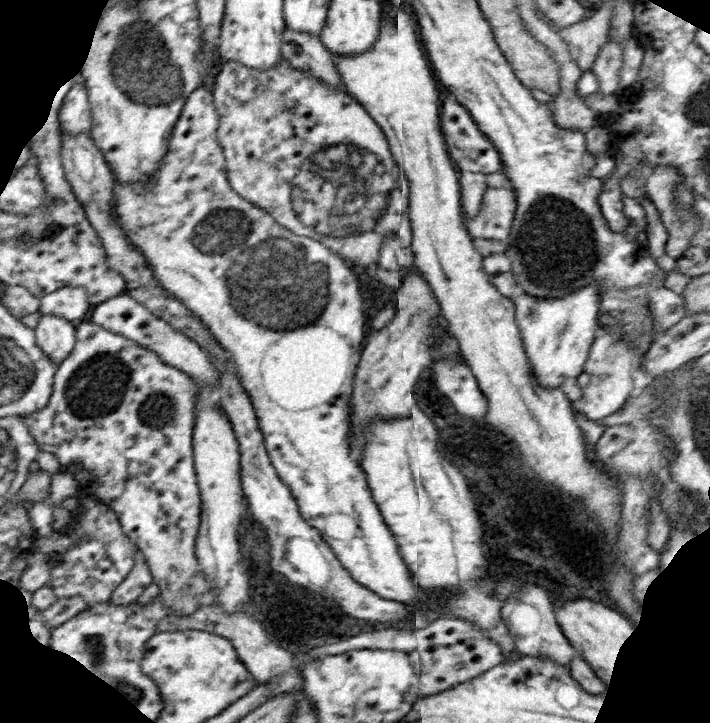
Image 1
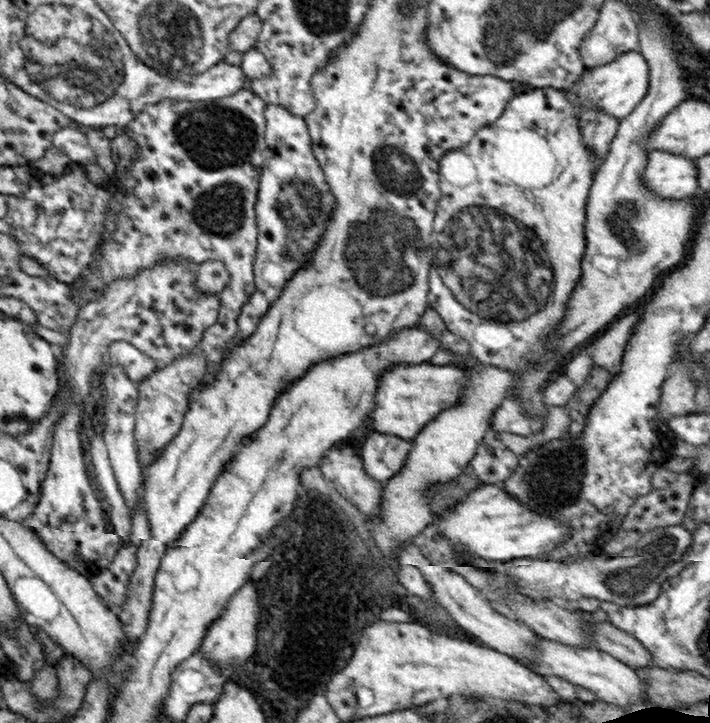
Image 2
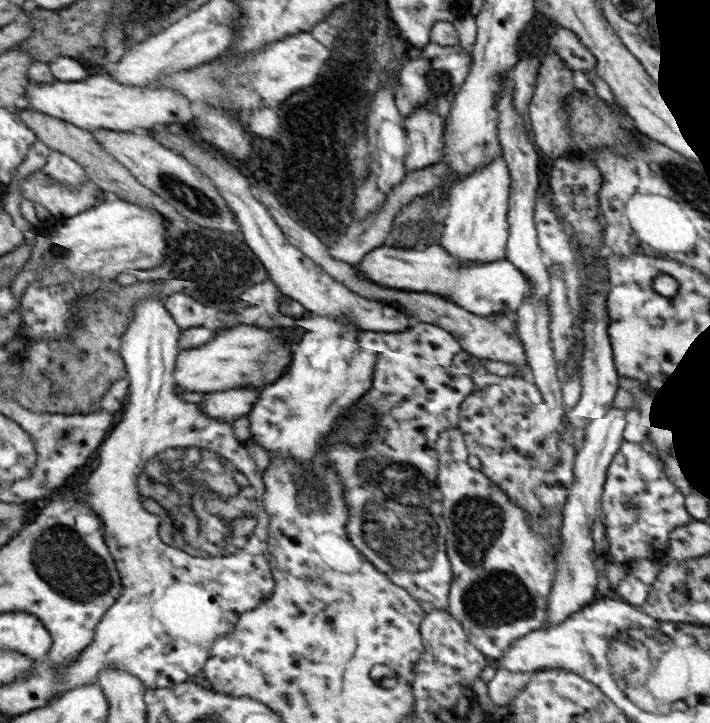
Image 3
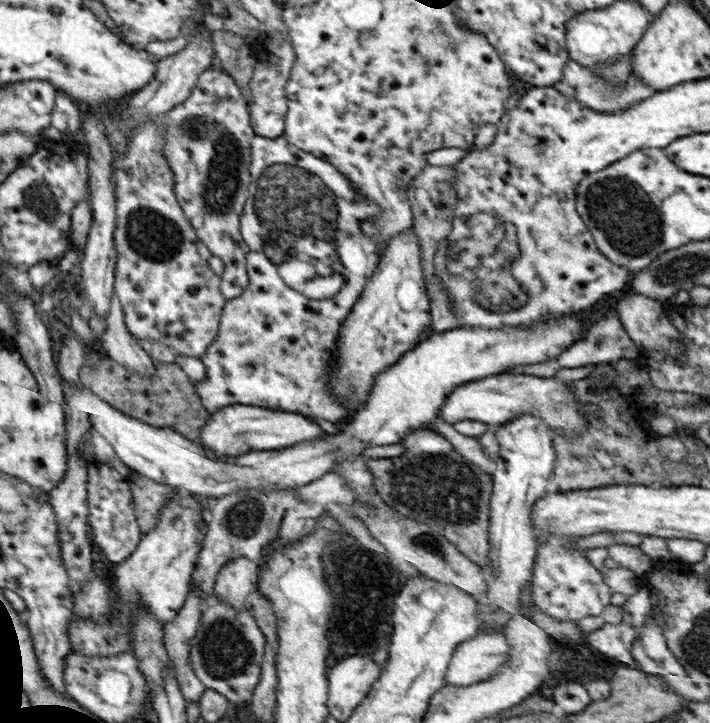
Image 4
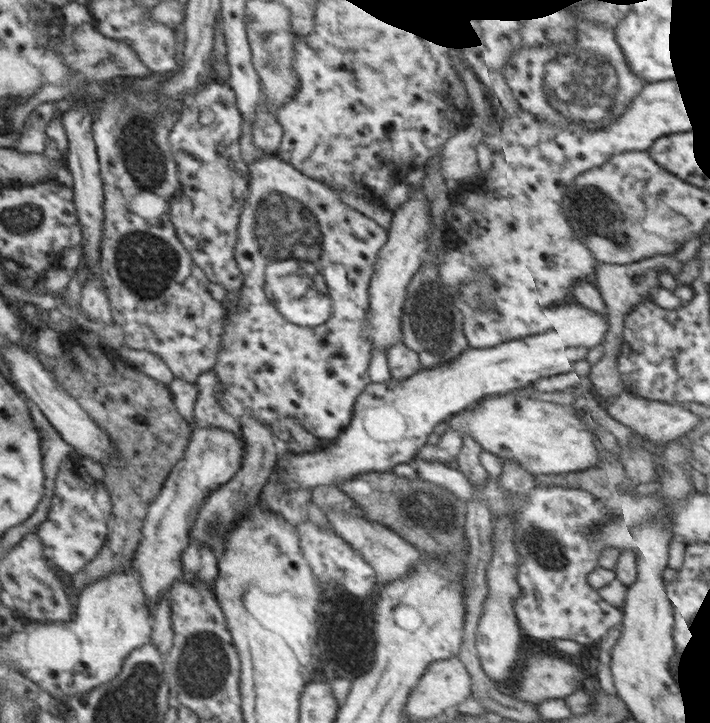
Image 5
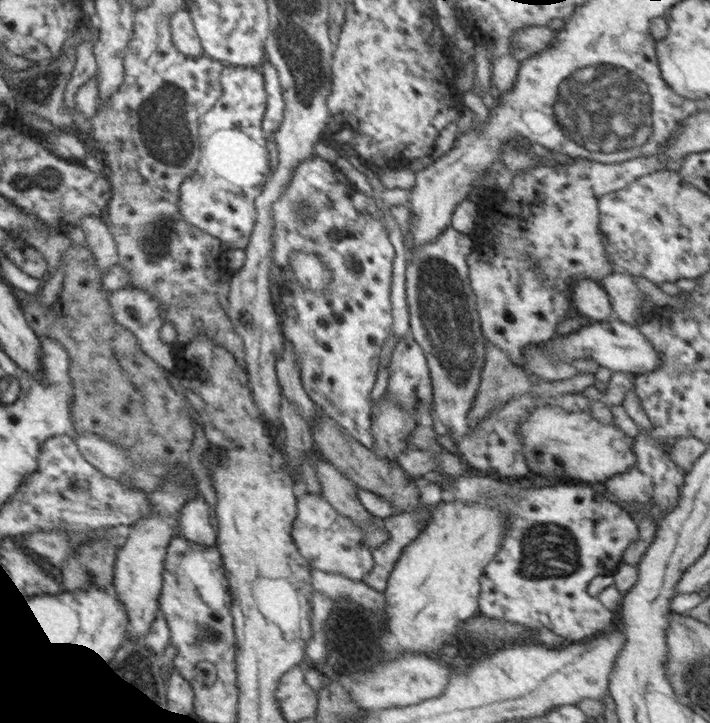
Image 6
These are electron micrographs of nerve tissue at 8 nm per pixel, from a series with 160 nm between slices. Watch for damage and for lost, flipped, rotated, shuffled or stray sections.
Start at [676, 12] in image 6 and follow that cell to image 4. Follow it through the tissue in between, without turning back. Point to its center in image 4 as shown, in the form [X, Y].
[680, 47]

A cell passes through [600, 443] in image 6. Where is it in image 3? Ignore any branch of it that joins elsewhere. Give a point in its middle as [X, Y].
[247, 356]

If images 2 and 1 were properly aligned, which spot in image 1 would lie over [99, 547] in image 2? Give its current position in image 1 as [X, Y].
[397, 679]

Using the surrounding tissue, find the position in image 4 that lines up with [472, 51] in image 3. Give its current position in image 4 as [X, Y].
[177, 687]

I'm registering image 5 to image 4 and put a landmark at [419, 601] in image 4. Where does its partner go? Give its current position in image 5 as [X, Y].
[392, 616]

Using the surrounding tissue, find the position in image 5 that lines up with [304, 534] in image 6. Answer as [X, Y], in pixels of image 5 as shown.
[300, 544]

